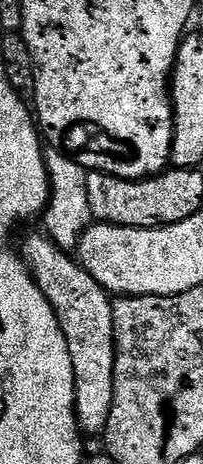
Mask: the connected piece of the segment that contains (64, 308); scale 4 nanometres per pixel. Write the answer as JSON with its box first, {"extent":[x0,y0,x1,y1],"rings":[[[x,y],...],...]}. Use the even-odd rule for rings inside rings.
{"extent":[21,233,115,435],"rings":[[[46,233],[31,234],[21,245],[21,257],[28,270],[35,278],[35,283],[45,292],[57,320],[61,324],[61,332],[65,332],[65,344],[69,344],[69,360],[73,360],[73,376],[75,377],[75,415],[79,421],[80,431],[88,435],[98,435],[106,427],[109,412],[113,404],[113,376],[115,375],[115,329],[113,328],[113,298],[104,290],[85,268],[68,251],[62,250]]]}

